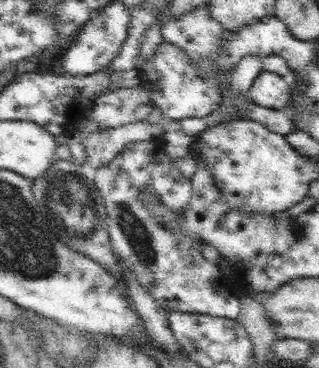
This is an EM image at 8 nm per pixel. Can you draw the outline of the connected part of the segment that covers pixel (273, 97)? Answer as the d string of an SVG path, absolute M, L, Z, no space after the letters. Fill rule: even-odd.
M261 70L250 87L253 102L271 109L283 109L292 95L288 79L275 72Z

